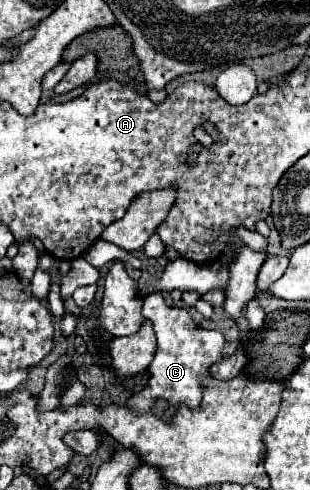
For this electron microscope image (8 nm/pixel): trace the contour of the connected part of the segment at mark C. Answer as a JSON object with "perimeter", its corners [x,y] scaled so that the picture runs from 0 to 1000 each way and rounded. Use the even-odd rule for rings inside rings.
{"perimeter":[[[487,598],[468,606],[461,643],[487,651],[500,684],[506,684],[506,716],[481,745],[481,782],[455,802],[435,802],[416,810],[410,827],[435,839],[474,839],[487,822],[506,818],[506,810],[532,810],[552,822],[552,839],[532,843],[532,855],[552,851],[558,835],[571,827],[610,827],[635,831],[648,818],[648,790],[635,782],[635,769],[674,765],[674,745],[713,733],[713,708],[726,700],[719,684],[706,676],[661,676],[635,663],[623,663],[616,643],[597,631],[545,627],[519,598]]]}

